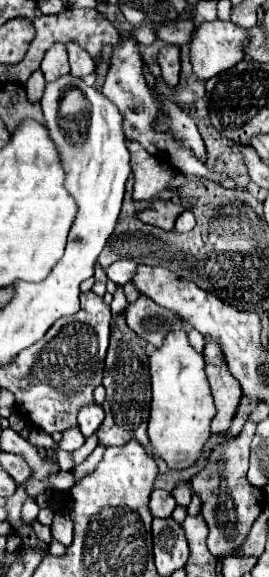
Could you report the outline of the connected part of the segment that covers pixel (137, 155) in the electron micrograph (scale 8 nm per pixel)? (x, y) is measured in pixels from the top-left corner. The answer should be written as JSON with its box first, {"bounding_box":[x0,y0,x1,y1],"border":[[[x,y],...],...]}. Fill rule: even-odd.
{"bounding_box":[125,139,173,201],"border":[[[125,139],[127,149],[131,153],[131,169],[133,169],[133,199],[135,201],[151,201],[159,191],[167,189],[167,183],[173,179],[171,167],[167,167],[157,157],[149,155],[137,141]]]}

